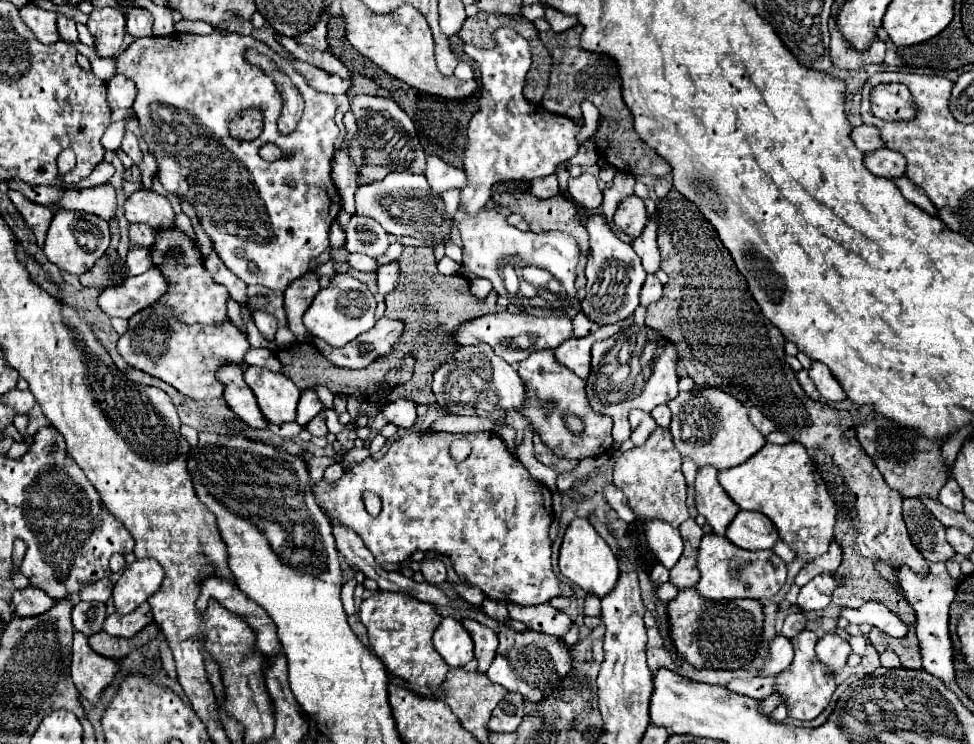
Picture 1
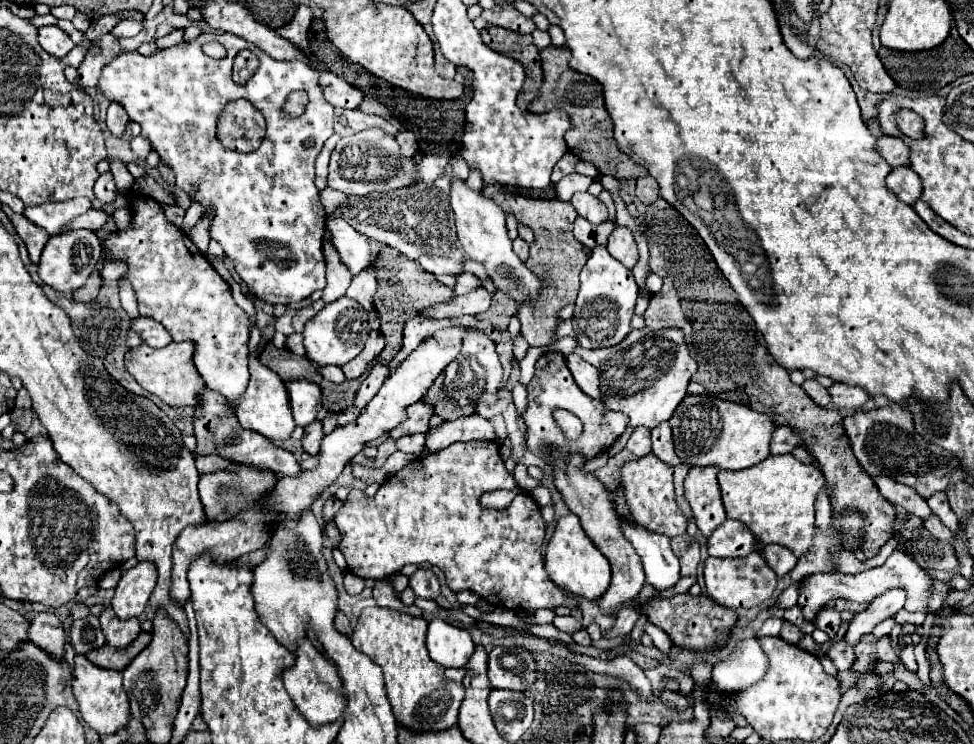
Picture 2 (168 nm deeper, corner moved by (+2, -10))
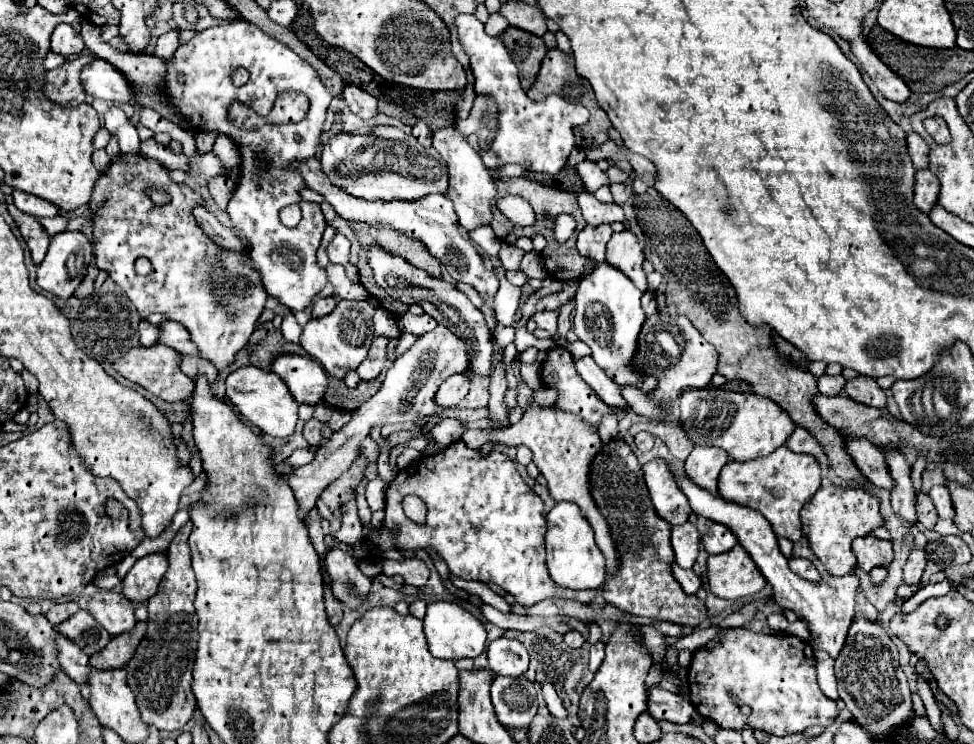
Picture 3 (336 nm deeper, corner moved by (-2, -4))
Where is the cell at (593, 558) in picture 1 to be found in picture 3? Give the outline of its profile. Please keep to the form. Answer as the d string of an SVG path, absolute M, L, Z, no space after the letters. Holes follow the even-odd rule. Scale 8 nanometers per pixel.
M556 502L556 506L546 514L544 548L548 572L558 586L570 590L592 590L600 588L606 580L606 562L594 540L594 530L580 508L572 502Z

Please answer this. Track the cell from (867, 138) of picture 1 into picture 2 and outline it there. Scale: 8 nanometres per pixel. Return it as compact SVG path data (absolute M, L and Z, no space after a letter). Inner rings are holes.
M880 136L876 140L876 152L894 168L908 164L908 146L900 138L890 138L890 136Z

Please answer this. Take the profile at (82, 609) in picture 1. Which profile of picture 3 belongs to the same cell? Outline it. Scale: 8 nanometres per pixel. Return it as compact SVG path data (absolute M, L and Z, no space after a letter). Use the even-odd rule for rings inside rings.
M78 610L74 616L62 622L56 630L68 640L72 640L88 656L102 650L112 638L94 618L90 618L90 614L86 614L86 610Z

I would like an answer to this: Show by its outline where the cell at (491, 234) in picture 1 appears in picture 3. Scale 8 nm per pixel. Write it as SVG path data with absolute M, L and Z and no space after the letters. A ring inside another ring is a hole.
M446 126L438 132L434 132L434 144L432 144L438 154L448 162L448 172L450 172L450 186L448 186L448 198L454 204L454 210L458 214L458 224L464 226L468 232L488 224L492 220L492 202L496 198L496 186L494 186L494 178L490 176L488 168L484 166L480 152L474 150L468 142L468 138L464 134L460 134L456 130L456 126Z

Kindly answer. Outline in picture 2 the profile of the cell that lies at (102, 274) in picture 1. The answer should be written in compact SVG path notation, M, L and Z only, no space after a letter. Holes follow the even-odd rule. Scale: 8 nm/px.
M92 274L90 280L86 280L86 284L84 284L82 288L78 288L78 292L72 294L72 298L74 298L76 302L92 302L92 300L96 298L100 286L102 286L100 274Z

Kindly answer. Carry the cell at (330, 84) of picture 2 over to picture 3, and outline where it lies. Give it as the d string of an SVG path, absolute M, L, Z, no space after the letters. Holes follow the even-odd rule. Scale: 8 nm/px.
M348 84L344 90L344 102L348 104L348 108L362 120L370 120L378 114L378 100L374 96L370 96L368 92L360 90L358 86Z

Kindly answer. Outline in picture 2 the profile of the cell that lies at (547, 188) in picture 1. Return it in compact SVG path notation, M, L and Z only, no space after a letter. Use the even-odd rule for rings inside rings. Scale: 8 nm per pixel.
M574 172L574 174L570 174L570 176L564 176L564 178L554 186L554 188L556 188L556 198L558 198L558 200L570 200L574 192L580 192L580 190L586 192L590 184L592 184L592 178L582 176L582 174L578 174L578 172Z

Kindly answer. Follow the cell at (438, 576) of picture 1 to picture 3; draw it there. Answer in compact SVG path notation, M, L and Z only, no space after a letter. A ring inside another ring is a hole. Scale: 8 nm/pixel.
M406 558L406 560L400 560L400 562L386 560L384 562L384 574L386 576L400 574L406 584L422 588L422 586L426 586L430 572L428 572L428 568L426 568L426 564L422 560L418 560L418 558Z

